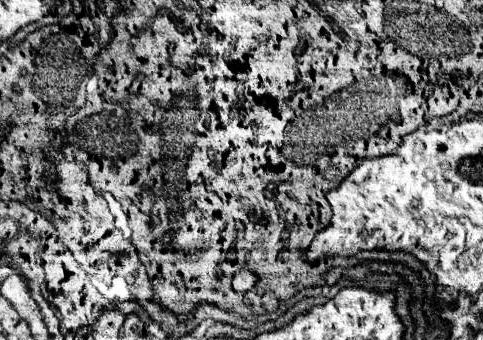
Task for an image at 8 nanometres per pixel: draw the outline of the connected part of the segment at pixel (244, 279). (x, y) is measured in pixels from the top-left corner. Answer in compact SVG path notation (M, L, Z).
M239 270L233 278L233 288L237 292L247 292L255 284L255 274L251 270Z

